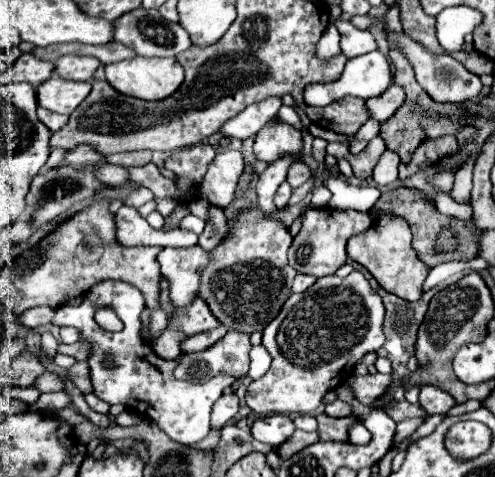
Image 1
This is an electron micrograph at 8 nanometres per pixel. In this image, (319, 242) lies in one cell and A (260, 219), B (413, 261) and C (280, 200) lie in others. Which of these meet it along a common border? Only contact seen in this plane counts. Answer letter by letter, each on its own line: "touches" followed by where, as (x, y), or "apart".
A: touches (287, 258)
B: touches (356, 234)
C: apart

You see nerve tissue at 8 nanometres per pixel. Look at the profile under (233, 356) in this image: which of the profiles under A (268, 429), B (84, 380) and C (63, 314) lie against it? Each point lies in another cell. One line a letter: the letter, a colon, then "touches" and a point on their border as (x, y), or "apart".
A: apart
B: apart
C: touches (210, 379)

